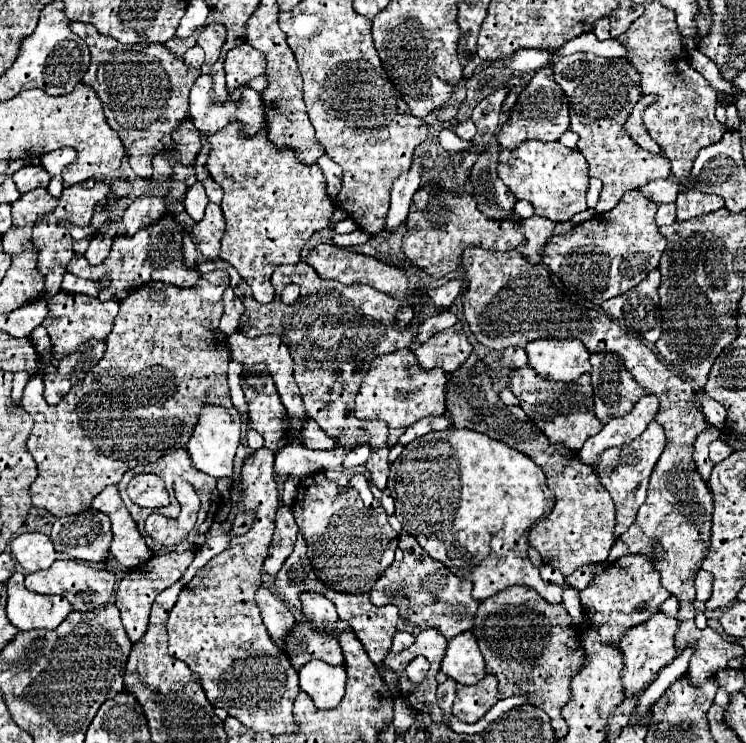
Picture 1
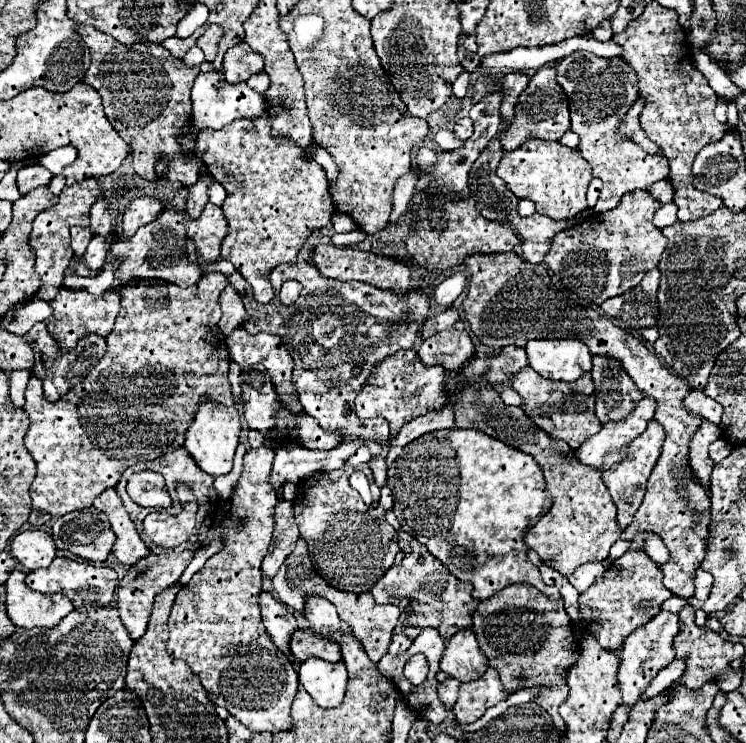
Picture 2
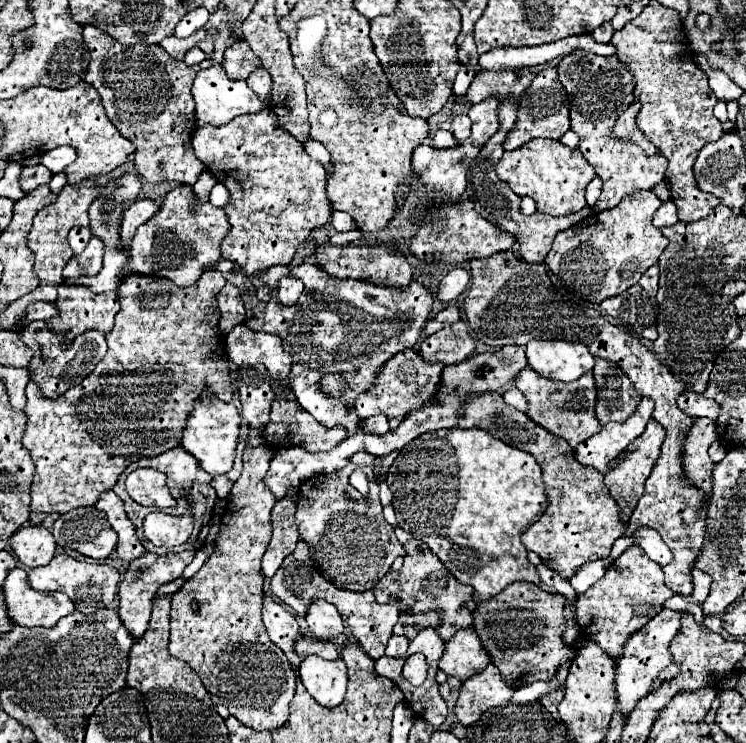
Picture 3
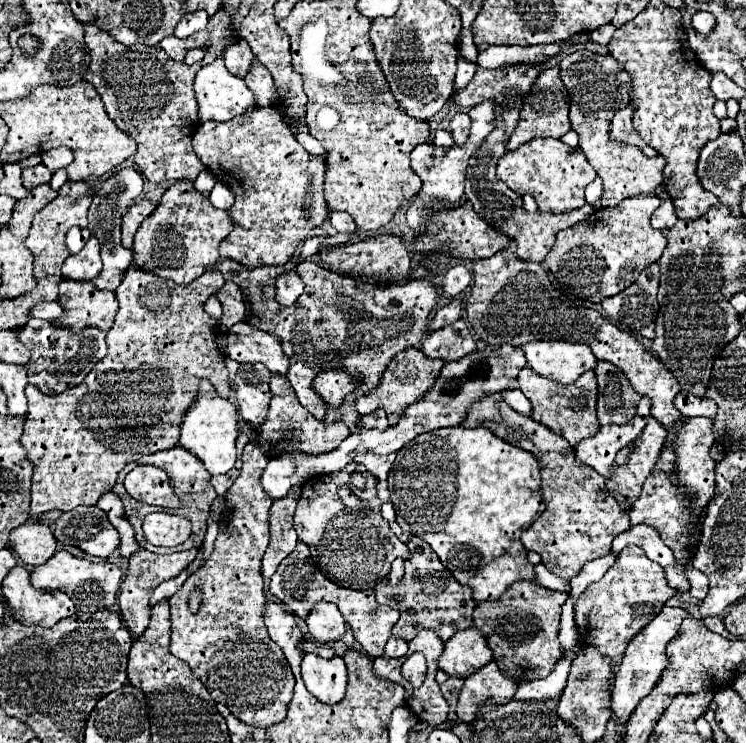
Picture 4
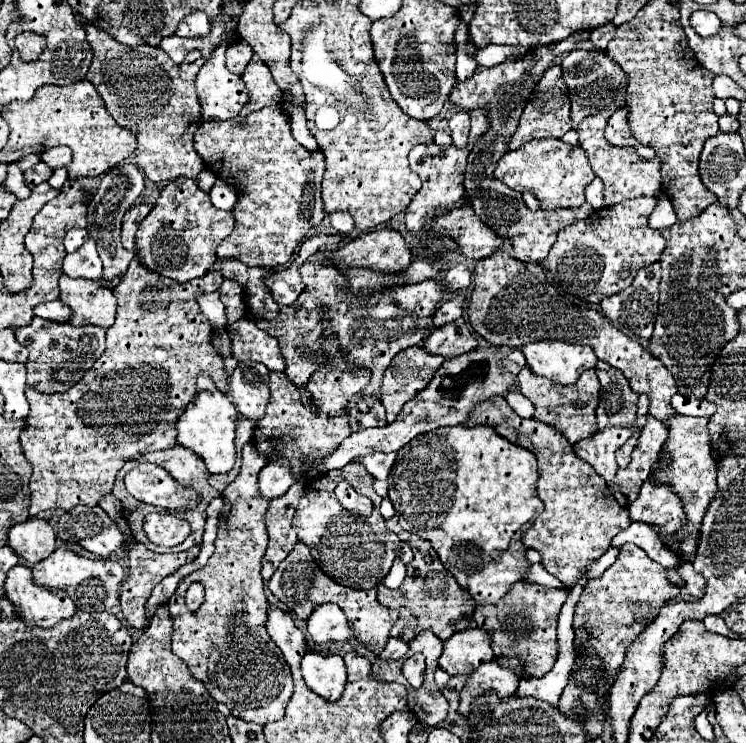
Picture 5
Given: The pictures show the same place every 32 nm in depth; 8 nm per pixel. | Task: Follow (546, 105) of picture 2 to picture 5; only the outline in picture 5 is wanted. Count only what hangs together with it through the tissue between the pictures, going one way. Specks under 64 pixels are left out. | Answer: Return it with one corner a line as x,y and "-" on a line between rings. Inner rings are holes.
556,64
552,68
548,68
540,82
536,84
528,104
524,106
524,112
520,116
518,128
514,132
514,136
510,138
508,150
518,150
524,142
530,142
534,138
562,138
568,130
572,128
572,120
570,120
570,94
568,88
562,80
562,68

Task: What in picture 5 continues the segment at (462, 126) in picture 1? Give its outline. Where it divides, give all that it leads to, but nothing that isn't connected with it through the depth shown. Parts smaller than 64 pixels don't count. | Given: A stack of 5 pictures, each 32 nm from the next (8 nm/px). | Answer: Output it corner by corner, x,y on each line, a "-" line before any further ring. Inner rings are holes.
454,114
448,122
450,126
450,136
454,140
454,146
464,148
468,142
468,132
470,132
470,116
468,114

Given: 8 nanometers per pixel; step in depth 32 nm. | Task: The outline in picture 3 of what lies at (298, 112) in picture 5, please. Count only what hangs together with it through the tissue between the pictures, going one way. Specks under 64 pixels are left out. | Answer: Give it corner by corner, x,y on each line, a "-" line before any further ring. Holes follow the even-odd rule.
308,140
304,142
304,150
314,158
318,160
328,174
332,174
332,158
330,158
330,152
320,144
320,142
314,142
314,140

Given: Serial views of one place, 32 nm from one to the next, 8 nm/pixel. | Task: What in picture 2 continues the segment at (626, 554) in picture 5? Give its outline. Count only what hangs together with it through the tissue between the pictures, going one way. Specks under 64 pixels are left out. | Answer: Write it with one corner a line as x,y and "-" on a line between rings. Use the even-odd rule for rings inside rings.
628,550
624,556
614,560
610,568
594,580
594,584
580,594
580,616
588,632
594,632
602,648
620,650
622,640
640,624
646,624
660,612
660,606
672,592
662,584
662,572
646,552

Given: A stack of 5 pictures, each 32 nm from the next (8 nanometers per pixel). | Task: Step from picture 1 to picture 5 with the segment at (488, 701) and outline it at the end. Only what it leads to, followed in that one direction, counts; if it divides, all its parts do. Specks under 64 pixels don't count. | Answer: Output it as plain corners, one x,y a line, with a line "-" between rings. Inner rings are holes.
494,660
488,664
482,664
466,682
466,686
460,692
460,716
468,718
474,710
474,700
486,692
494,692
500,700
508,700
512,694
516,694
518,688
518,676
510,668
500,668

